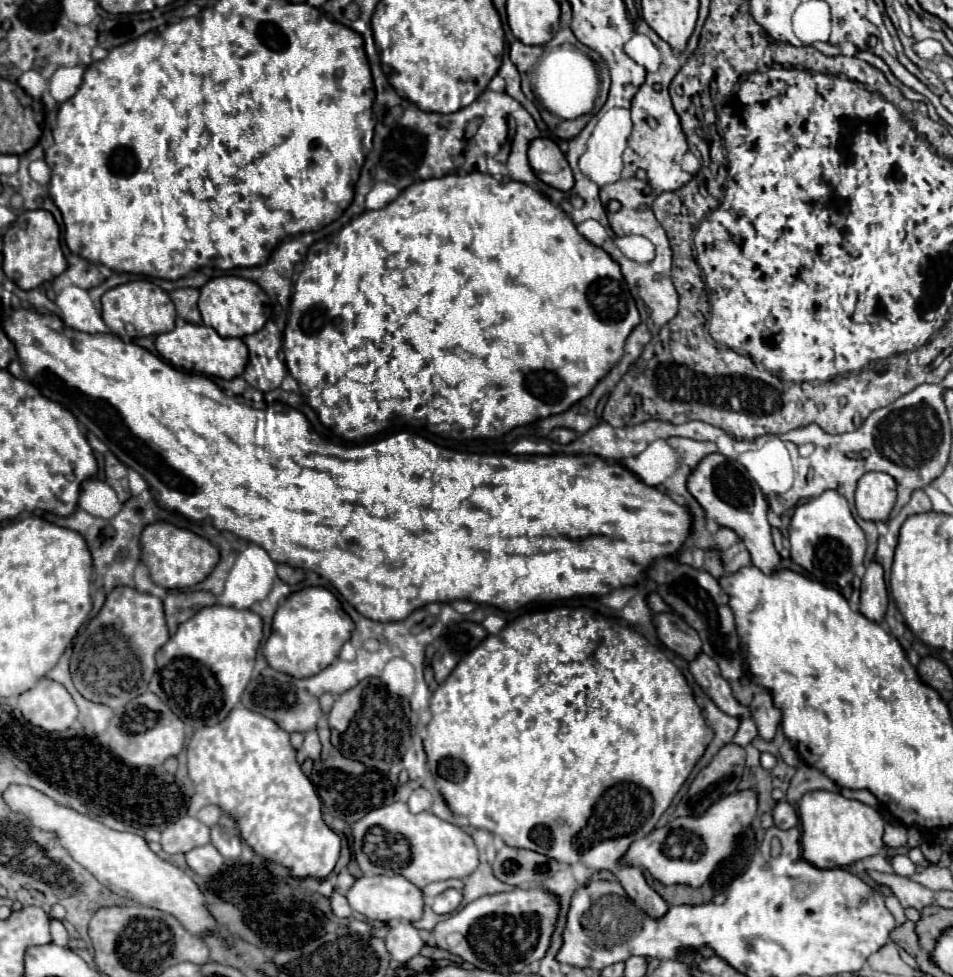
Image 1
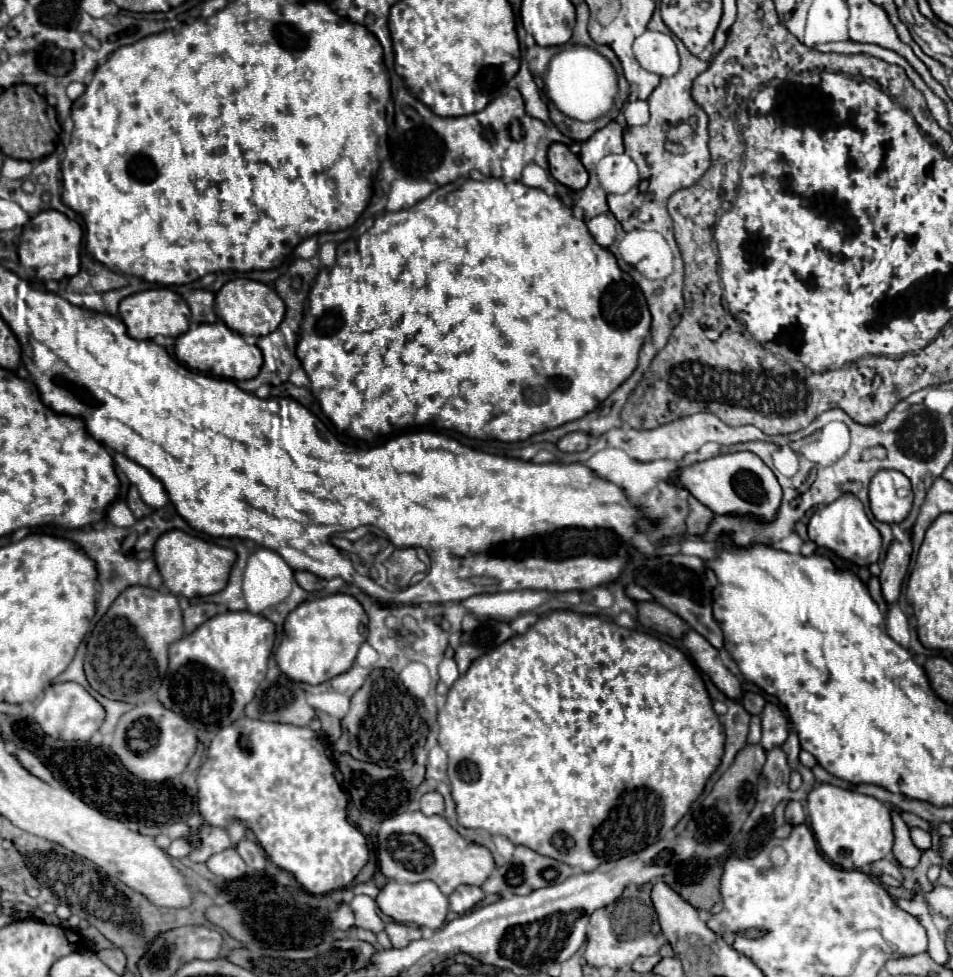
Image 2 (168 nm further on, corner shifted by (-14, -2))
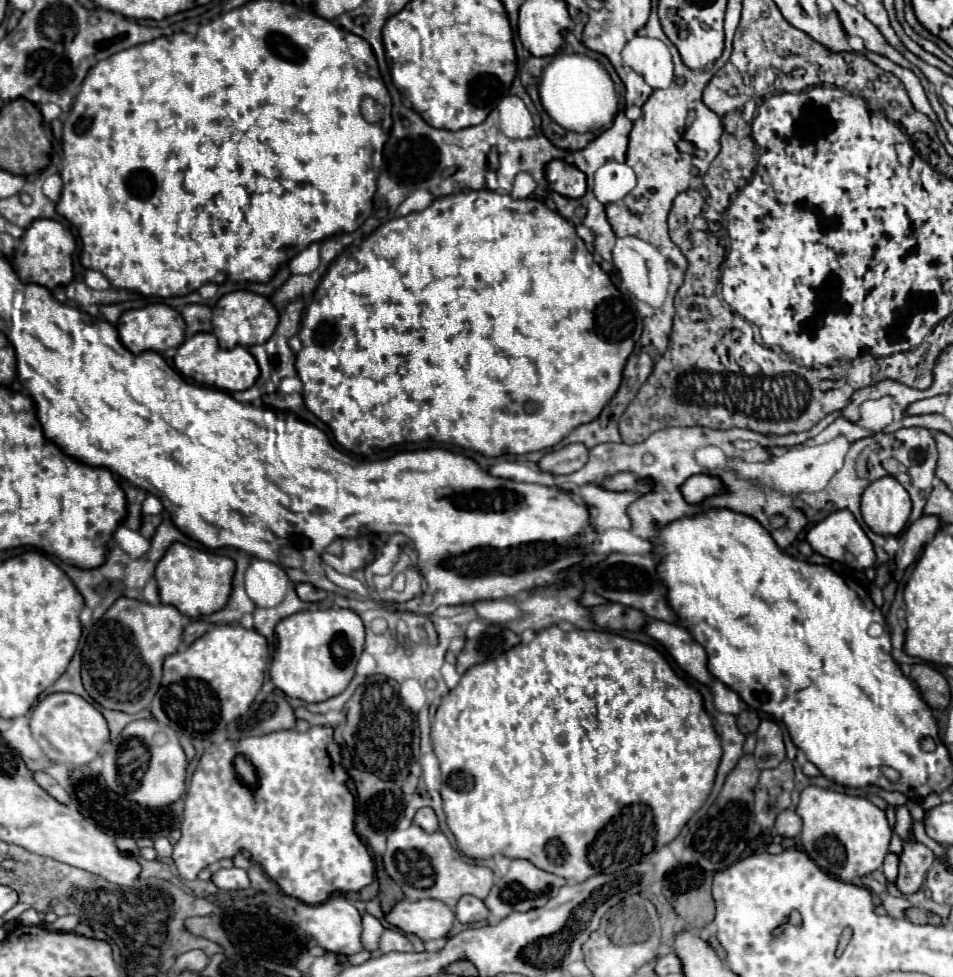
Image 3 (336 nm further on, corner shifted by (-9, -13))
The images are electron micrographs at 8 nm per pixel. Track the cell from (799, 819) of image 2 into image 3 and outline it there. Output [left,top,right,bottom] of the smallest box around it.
[775,810,801,838]

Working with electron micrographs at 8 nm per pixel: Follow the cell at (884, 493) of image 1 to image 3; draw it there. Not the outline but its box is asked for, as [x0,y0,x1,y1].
[861,476,911,536]

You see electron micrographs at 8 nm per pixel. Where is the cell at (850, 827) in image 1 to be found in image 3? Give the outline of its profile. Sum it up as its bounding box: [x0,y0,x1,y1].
[795,786,891,882]

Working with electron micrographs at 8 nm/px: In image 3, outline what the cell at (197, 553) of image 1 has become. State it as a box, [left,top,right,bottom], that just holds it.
[155,544,235,618]

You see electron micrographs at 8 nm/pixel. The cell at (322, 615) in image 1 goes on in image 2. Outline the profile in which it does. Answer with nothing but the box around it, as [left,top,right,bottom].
[274,593,368,685]

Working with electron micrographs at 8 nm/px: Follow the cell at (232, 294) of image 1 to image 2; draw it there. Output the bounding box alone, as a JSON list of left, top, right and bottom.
[216,279,286,335]

